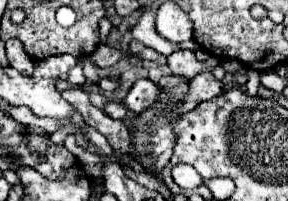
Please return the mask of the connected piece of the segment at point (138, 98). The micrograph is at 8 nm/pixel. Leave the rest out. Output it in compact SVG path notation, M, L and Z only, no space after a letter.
M142 78L142 80L136 80L134 86L128 90L126 98L124 98L124 106L136 114L140 114L144 108L148 108L158 96L158 86L148 80L148 78Z

